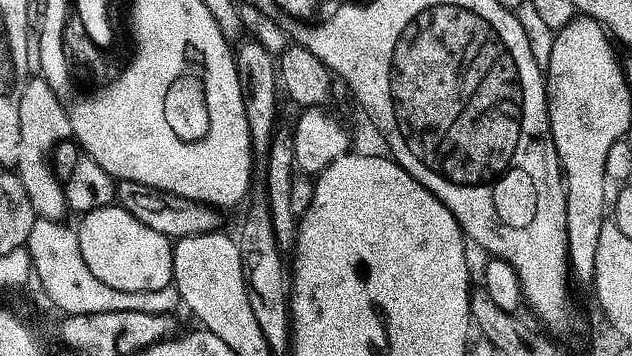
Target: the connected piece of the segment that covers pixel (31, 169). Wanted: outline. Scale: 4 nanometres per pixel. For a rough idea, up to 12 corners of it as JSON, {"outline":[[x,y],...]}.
{"outline":[[43,79],[22,91],[18,176],[37,218],[69,216],[52,152],[71,142],[61,94]]}

